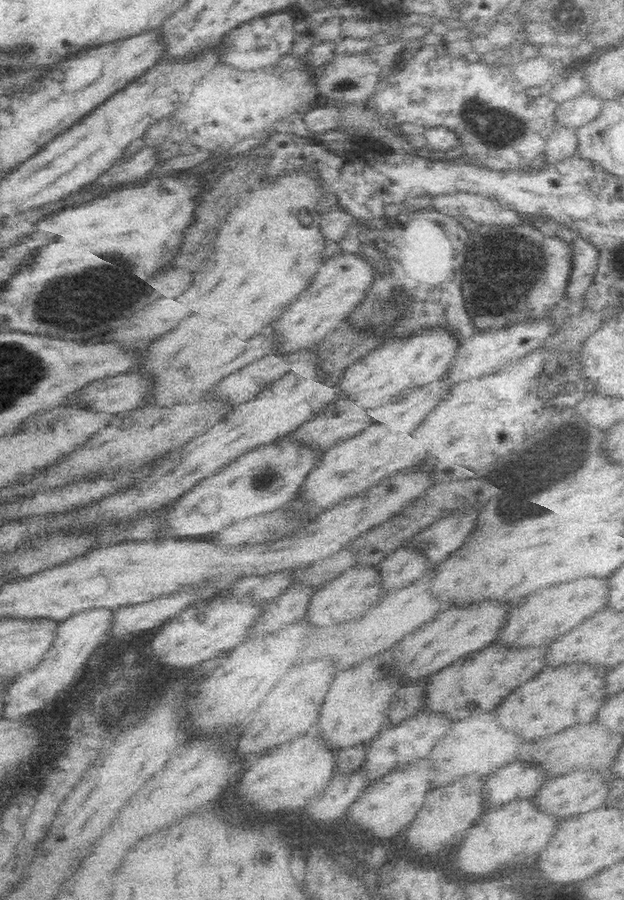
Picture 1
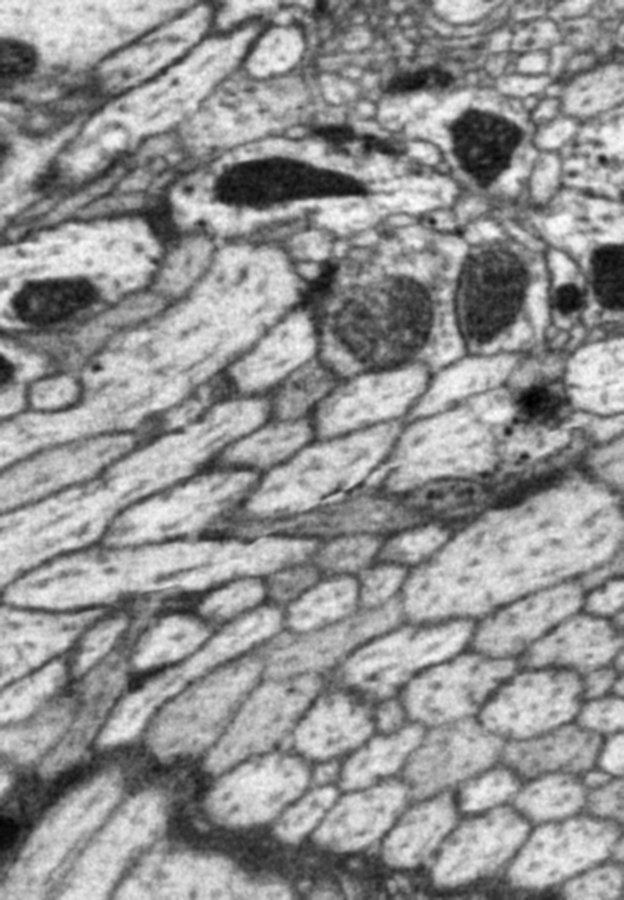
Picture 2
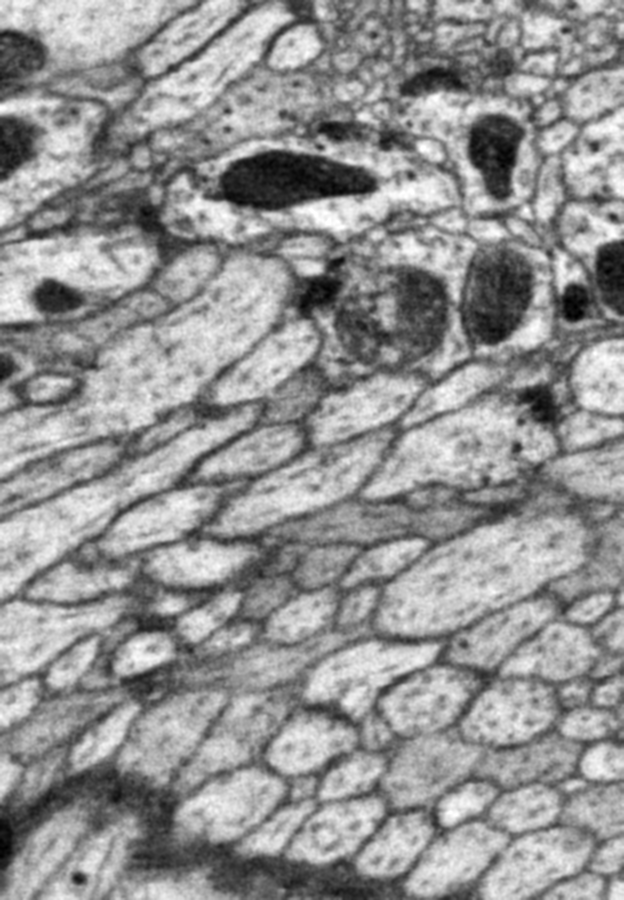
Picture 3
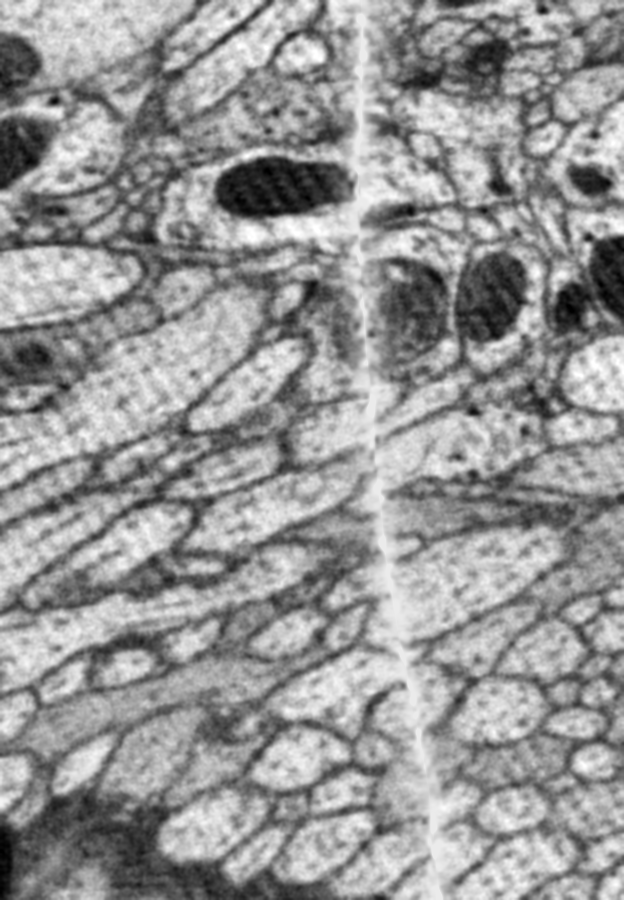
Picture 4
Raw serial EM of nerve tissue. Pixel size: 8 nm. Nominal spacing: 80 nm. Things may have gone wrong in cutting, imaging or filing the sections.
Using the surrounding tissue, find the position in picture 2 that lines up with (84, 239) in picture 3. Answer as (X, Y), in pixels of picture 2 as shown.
(72, 243)

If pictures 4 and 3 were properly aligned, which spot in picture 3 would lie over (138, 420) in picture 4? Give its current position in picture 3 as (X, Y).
(137, 414)

